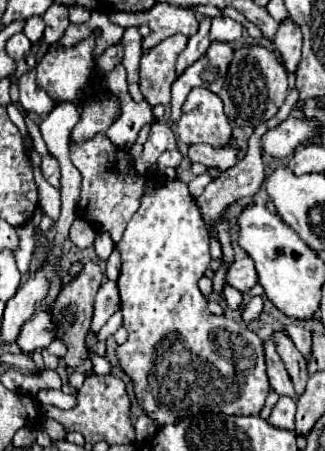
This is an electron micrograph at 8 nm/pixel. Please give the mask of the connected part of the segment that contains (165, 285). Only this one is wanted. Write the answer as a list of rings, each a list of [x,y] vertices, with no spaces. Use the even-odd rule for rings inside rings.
[[[169,181],[169,183],[165,183],[157,191],[153,187],[153,191],[141,199],[141,207],[131,217],[131,221],[129,221],[125,233],[123,233],[123,239],[119,241],[119,253],[121,253],[123,267],[121,267],[121,275],[117,279],[117,285],[119,285],[119,295],[121,295],[123,327],[127,329],[129,337],[127,337],[127,341],[123,345],[117,347],[115,355],[117,355],[119,367],[123,369],[123,373],[133,383],[133,391],[135,391],[135,397],[137,397],[139,407],[149,415],[149,419],[157,427],[175,425],[177,421],[181,421],[181,417],[191,417],[191,415],[205,413],[205,411],[225,413],[225,415],[259,415],[259,411],[263,409],[265,397],[269,393],[269,379],[267,379],[267,373],[265,373],[265,359],[263,359],[263,343],[257,337],[257,333],[253,333],[251,329],[247,329],[247,325],[243,325],[243,323],[237,323],[233,319],[227,319],[225,315],[213,315],[207,309],[207,301],[205,301],[205,297],[201,295],[201,291],[197,287],[197,281],[205,275],[205,271],[209,269],[209,263],[211,263],[209,243],[211,241],[209,241],[209,231],[205,227],[205,221],[203,221],[203,217],[199,213],[199,207],[197,207],[195,199],[189,195],[189,189],[187,189],[187,185],[183,181]]]

